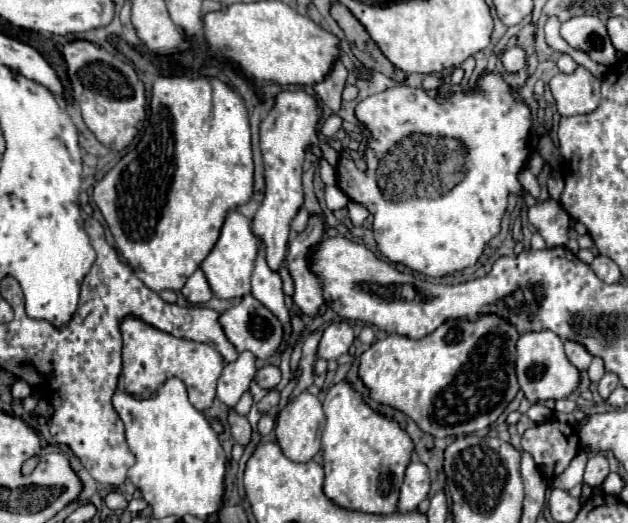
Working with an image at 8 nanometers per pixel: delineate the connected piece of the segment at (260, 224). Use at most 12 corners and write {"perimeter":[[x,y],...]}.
{"perimeter":[[282,91],[260,123],[266,193],[252,233],[278,271],[322,111]]}

